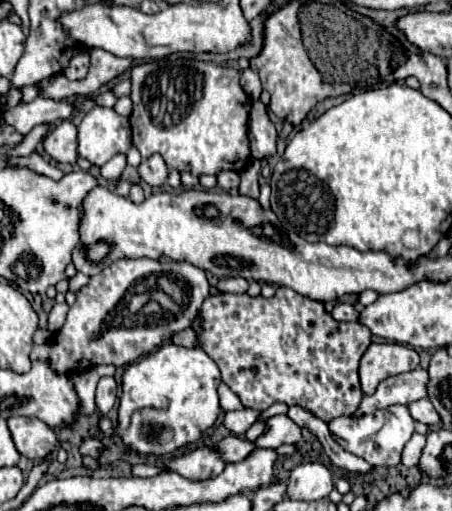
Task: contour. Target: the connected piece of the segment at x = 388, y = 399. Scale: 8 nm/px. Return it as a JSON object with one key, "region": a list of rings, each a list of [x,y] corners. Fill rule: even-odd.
{"region":[[[421,367],[389,377],[377,385],[377,391],[373,395],[363,395],[357,413],[353,413],[351,417],[357,419],[361,415],[375,413],[377,409],[385,409],[389,405],[409,405],[413,401],[419,401],[427,397],[427,381],[429,373]]]}

